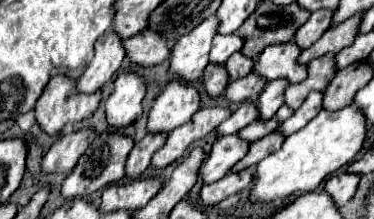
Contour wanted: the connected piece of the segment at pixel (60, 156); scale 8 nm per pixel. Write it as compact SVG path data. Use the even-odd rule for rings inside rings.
M78 130L78 132L64 134L44 154L44 158L42 158L42 172L68 176L76 168L78 158L88 148L88 136L90 136L90 130Z

